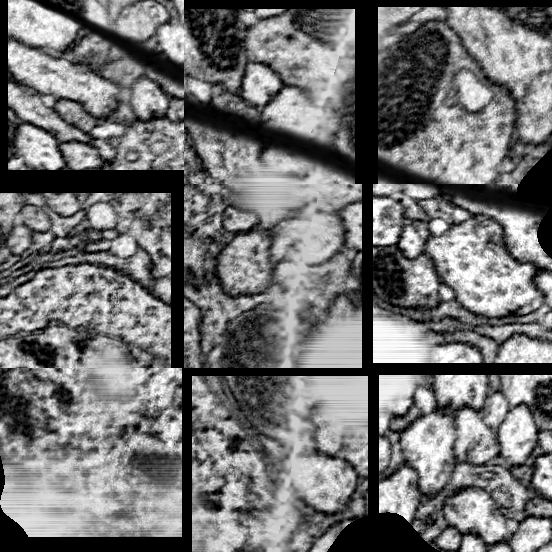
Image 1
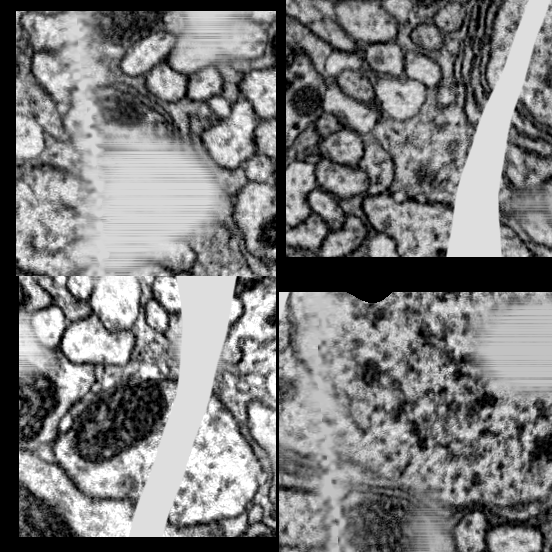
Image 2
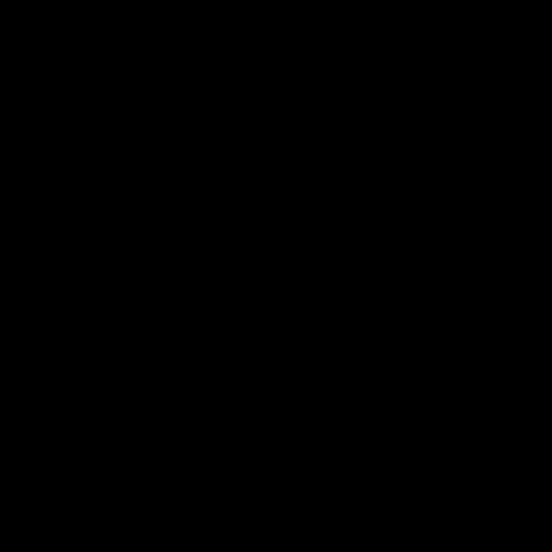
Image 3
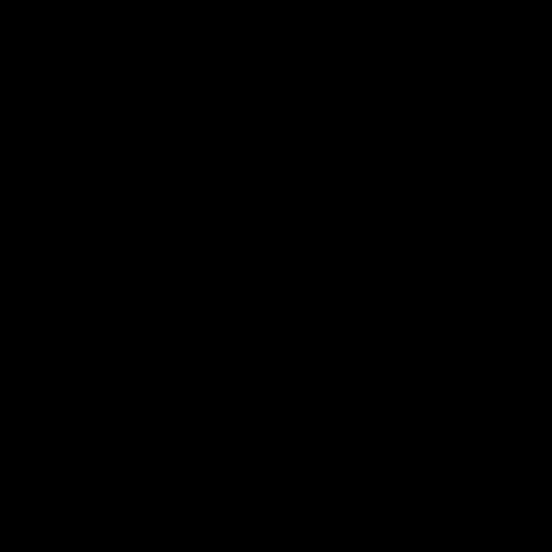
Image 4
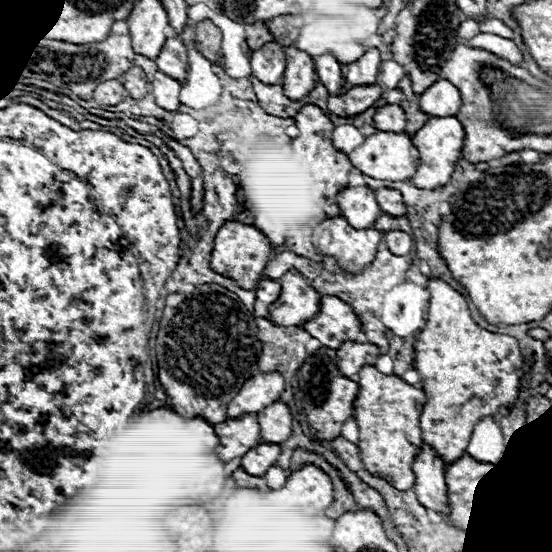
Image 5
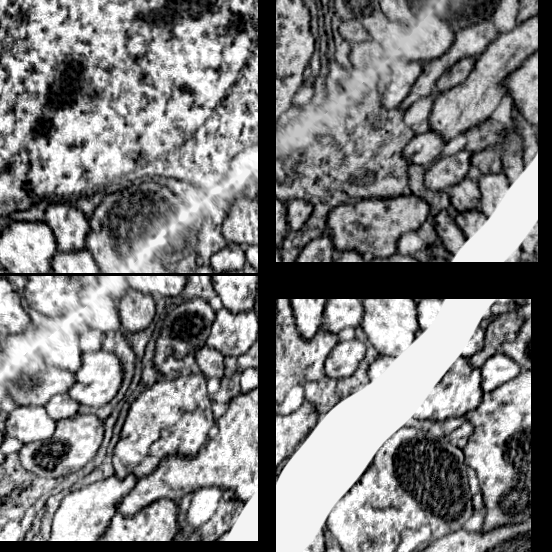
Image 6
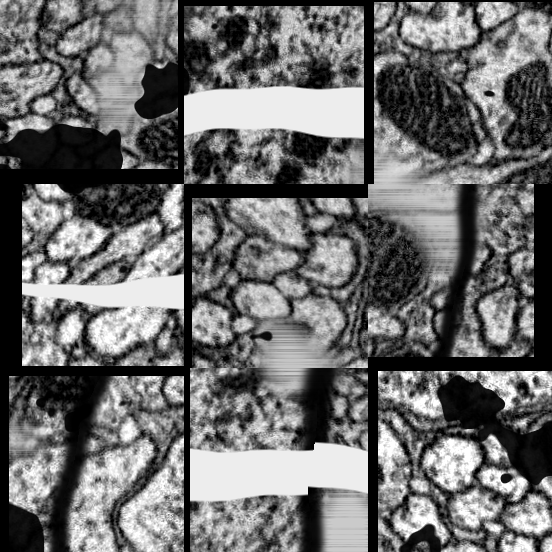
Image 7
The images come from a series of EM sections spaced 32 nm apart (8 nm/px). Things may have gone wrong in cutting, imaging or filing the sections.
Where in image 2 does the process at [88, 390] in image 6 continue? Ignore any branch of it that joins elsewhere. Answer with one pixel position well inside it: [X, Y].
[226, 144]

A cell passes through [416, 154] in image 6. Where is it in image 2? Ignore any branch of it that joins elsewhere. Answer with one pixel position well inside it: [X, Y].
[344, 148]

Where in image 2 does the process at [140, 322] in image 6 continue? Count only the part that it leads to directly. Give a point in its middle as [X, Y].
[165, 85]

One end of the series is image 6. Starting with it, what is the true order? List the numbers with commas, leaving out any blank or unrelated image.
6, 7, 1, 5, 2

